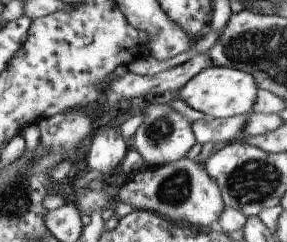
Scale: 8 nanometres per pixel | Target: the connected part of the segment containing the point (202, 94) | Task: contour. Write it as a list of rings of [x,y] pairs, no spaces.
[[[209,67],[203,69],[198,75],[195,75],[176,93],[176,98],[182,99],[189,107],[202,111],[207,116],[216,119],[226,119],[230,116],[244,115],[251,112],[258,85],[250,73],[234,69],[233,67]]]

